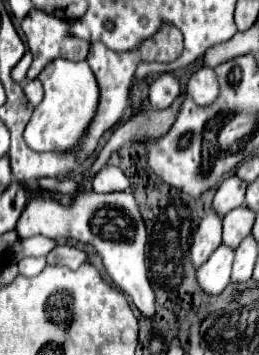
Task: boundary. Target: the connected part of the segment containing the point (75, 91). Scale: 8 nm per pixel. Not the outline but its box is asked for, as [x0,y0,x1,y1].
[25,58,99,152]

